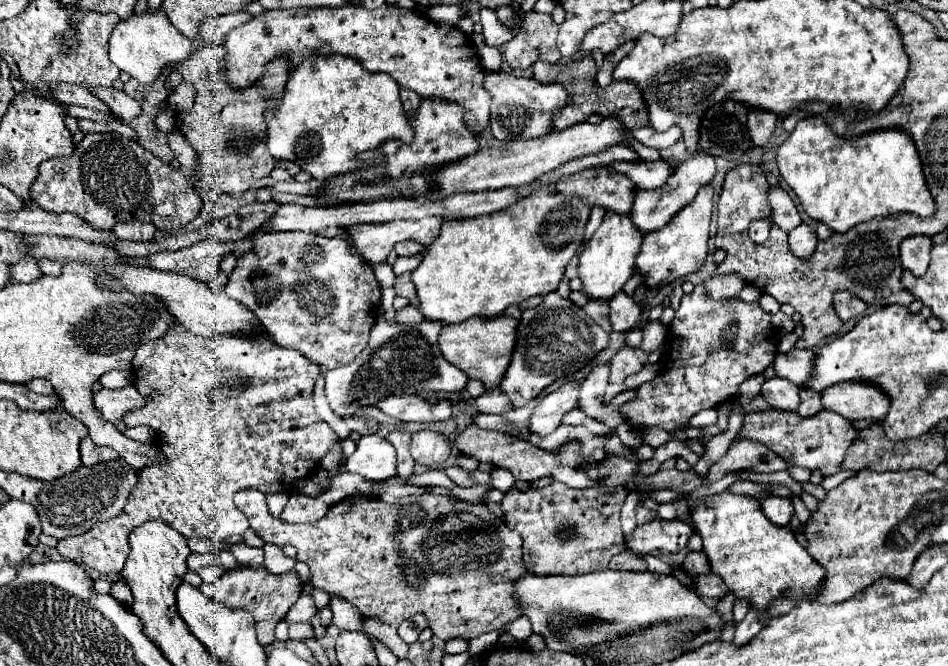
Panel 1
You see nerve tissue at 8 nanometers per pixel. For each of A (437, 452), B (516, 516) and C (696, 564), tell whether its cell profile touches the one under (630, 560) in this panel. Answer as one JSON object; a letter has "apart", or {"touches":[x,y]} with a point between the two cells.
{"A":"apart","B":{"touches":[614,555]},"C":"apart"}

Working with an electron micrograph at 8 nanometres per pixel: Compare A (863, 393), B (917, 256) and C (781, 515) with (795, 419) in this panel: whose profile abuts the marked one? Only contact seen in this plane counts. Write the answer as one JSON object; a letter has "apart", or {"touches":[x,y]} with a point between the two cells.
{"A":{"touches":[837,413]},"B":"apart","C":"apart"}

